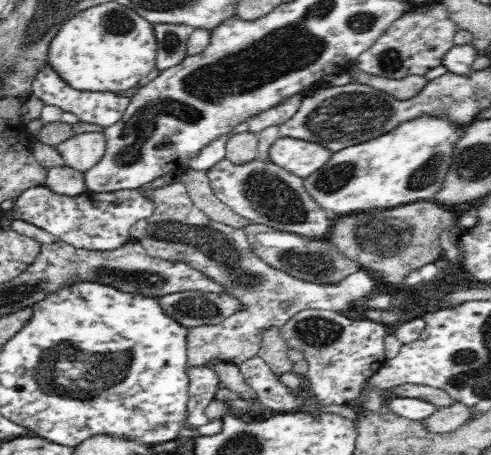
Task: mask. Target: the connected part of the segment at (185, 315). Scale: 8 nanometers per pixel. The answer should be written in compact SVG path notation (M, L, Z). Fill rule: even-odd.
M186 291L158 297L158 303L166 314L187 329L220 324L226 317L242 310L242 303L228 293Z

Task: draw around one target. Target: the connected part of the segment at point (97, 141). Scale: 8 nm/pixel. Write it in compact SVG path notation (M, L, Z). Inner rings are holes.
M100 132L74 134L56 145L66 166L84 172L104 156L106 139Z

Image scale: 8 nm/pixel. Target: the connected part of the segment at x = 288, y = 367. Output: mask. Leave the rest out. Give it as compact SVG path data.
M272 327L260 332L262 335L261 348L258 350L258 356L268 363L277 375L284 372L291 372L293 363L288 358L288 345L286 339L282 337L279 328Z

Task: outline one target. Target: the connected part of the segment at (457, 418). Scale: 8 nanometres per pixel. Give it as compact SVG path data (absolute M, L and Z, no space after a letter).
M455 403L448 407L438 407L436 412L426 420L422 420L429 432L448 434L463 426L473 416L473 409L468 405Z

